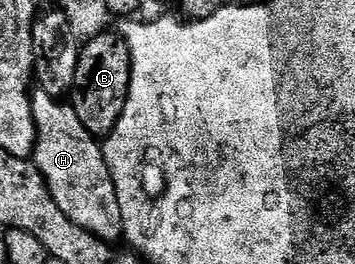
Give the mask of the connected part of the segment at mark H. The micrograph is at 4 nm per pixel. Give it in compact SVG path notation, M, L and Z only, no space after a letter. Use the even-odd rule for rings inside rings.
M36 89L31 95L31 107L35 121L33 161L47 181L53 200L57 200L57 208L73 224L81 224L81 228L93 232L93 236L118 243L123 238L121 204L117 204L117 188L113 176L109 176L100 139L86 130L70 104L49 96L49 92Z

